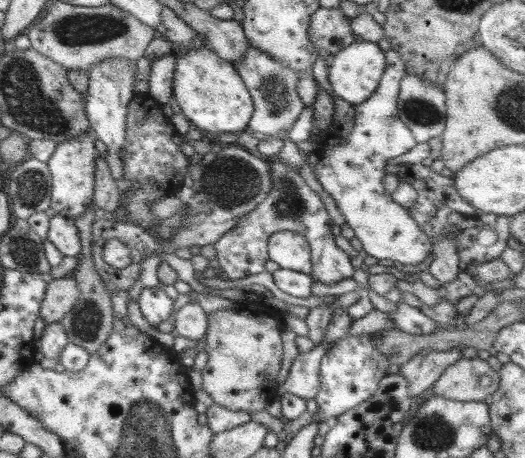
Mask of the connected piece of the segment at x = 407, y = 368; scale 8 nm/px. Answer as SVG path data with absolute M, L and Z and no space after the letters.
M463 346L447 351L432 351L427 355L415 354L399 368L409 383L411 398L419 397L425 389L429 389L439 376L455 361L463 357Z

